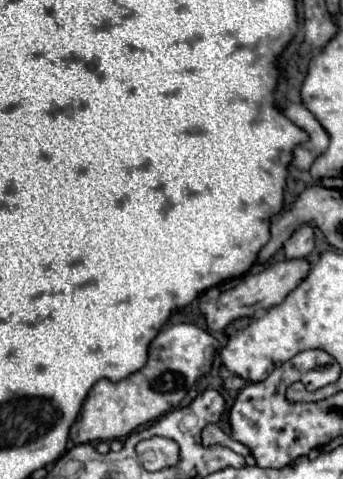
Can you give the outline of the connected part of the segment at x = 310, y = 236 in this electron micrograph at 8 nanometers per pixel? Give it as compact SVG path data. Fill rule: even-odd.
M310 226L298 228L292 234L292 238L284 244L286 258L306 258L314 250L314 238L316 238L316 234Z

